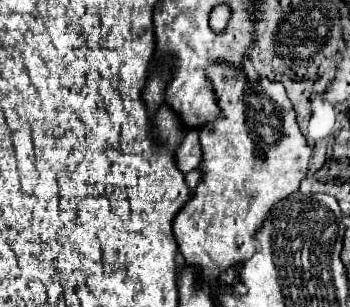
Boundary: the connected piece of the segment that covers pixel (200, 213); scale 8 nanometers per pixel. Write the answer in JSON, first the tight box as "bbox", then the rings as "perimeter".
{"bbox":[173,62,313,284],"perimeter":[[[215,62],[205,70],[207,70],[205,76],[209,78],[215,90],[221,114],[217,120],[209,122],[209,126],[201,126],[199,130],[199,142],[203,154],[199,164],[201,180],[191,200],[175,216],[173,234],[185,262],[201,266],[201,276],[209,284],[215,284],[217,276],[223,270],[235,266],[237,262],[243,262],[253,254],[253,234],[261,228],[273,204],[281,202],[283,198],[299,190],[299,182],[305,178],[309,170],[313,150],[295,122],[291,100],[287,98],[281,82],[273,82],[269,78],[259,78],[257,82],[251,82],[243,70],[233,68],[231,64],[225,62]]]}

